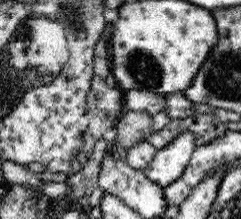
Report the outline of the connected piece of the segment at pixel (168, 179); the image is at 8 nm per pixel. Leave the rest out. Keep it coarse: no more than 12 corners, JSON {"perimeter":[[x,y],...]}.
{"perimeter":[[185,131],[155,153],[145,176],[163,189],[183,175],[195,148]]}

